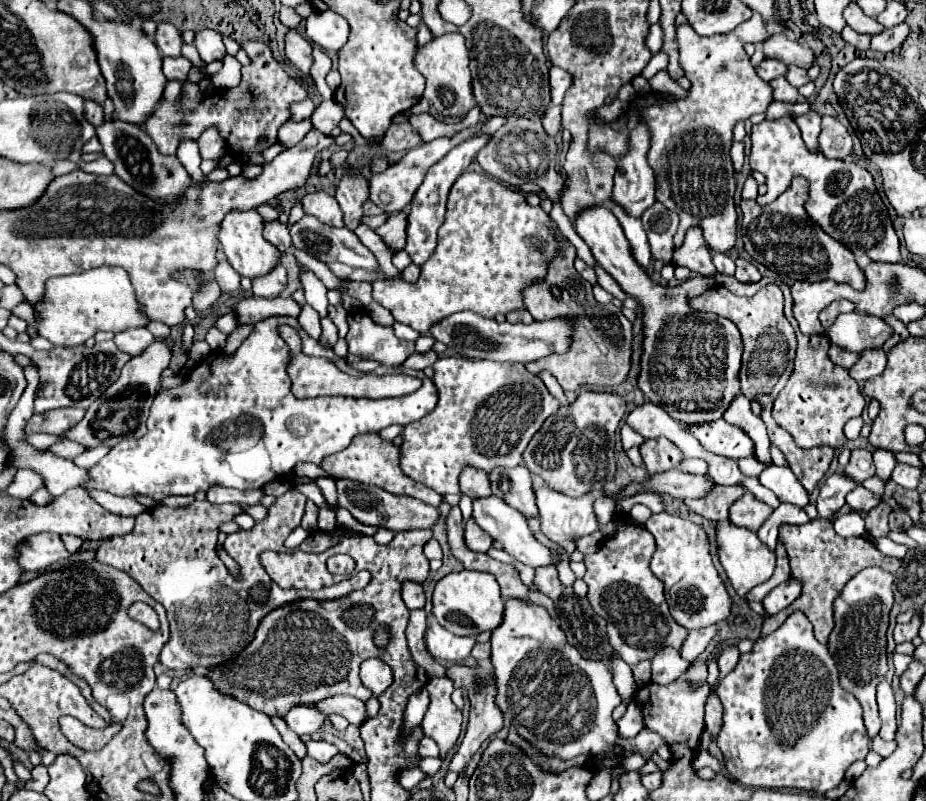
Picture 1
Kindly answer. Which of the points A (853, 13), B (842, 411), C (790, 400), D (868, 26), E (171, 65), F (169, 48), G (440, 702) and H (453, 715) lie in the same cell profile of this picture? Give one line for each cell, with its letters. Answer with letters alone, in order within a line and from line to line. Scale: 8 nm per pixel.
A D
B C
E
F
G H

